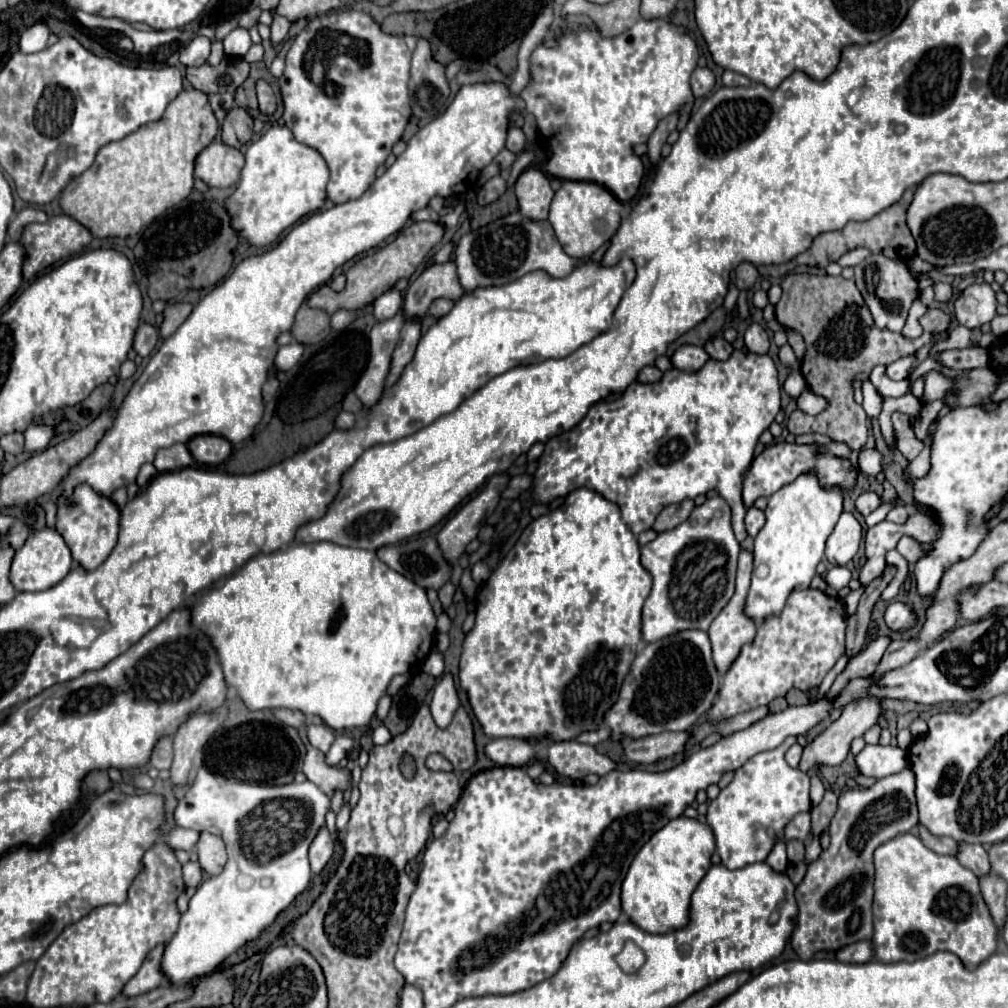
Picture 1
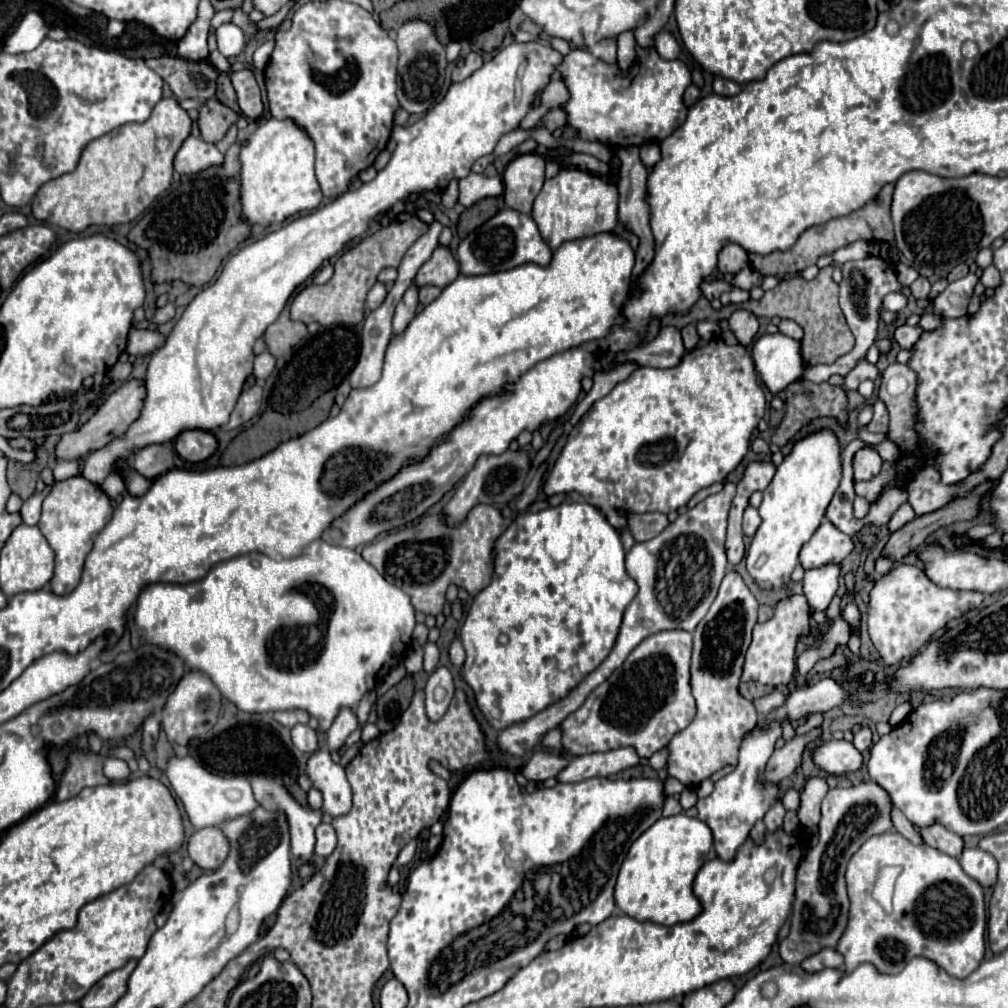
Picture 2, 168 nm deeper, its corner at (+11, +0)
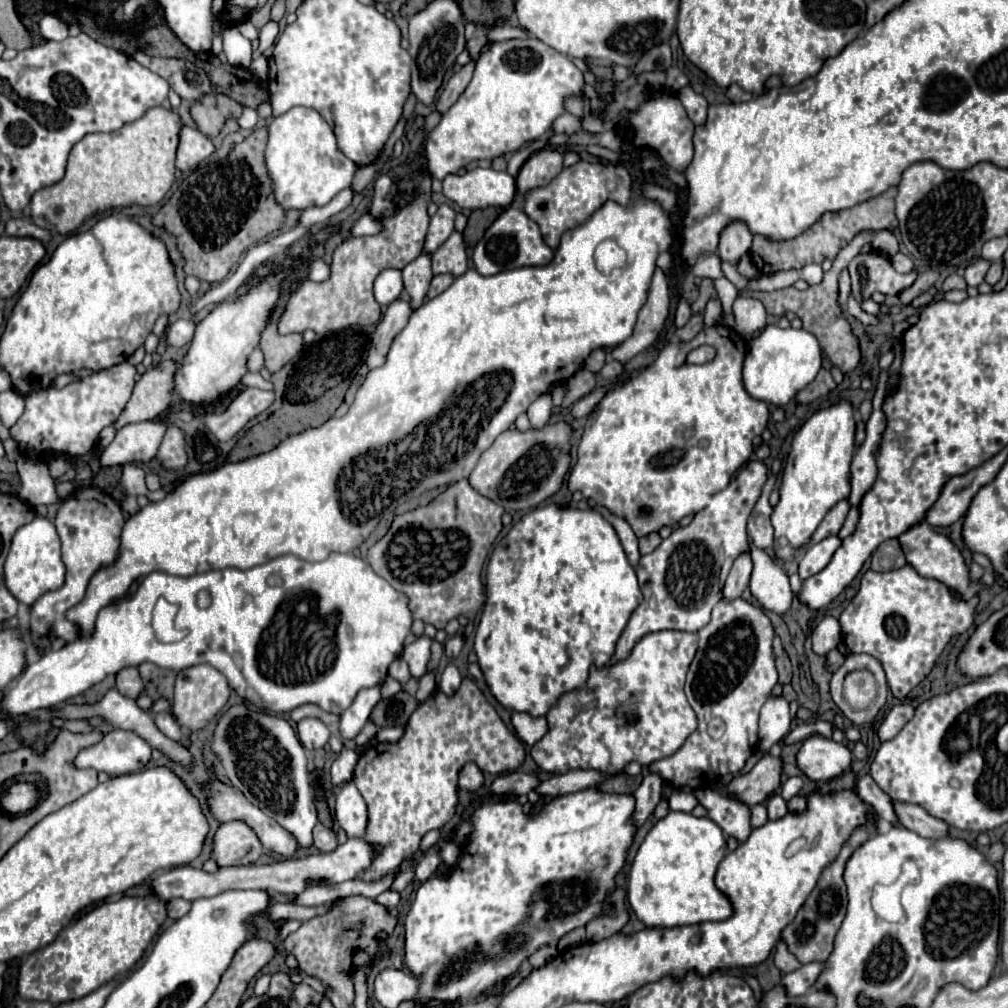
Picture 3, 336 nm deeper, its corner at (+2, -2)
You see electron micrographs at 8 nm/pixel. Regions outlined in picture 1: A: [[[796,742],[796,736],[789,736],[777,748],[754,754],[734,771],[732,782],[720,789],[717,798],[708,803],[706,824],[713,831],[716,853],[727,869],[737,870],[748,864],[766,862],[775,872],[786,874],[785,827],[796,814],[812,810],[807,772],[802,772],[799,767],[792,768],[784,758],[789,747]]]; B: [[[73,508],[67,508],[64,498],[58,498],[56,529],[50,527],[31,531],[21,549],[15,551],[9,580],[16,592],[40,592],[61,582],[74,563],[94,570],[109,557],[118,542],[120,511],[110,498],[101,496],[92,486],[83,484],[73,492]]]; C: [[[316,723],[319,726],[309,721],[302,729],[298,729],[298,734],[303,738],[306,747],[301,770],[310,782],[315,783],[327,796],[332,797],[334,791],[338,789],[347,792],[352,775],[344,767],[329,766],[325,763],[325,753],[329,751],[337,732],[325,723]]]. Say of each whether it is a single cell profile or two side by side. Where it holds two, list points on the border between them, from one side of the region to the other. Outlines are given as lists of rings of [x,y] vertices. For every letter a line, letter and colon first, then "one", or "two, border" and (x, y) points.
A: two, border (783, 841), (779, 840), (772, 847), (765, 858), (766, 861)
B: two, border (56, 529), (69, 548), (74, 562)
C: two, border (305, 726), (306, 735), (304, 737), (311, 745), (324, 753)

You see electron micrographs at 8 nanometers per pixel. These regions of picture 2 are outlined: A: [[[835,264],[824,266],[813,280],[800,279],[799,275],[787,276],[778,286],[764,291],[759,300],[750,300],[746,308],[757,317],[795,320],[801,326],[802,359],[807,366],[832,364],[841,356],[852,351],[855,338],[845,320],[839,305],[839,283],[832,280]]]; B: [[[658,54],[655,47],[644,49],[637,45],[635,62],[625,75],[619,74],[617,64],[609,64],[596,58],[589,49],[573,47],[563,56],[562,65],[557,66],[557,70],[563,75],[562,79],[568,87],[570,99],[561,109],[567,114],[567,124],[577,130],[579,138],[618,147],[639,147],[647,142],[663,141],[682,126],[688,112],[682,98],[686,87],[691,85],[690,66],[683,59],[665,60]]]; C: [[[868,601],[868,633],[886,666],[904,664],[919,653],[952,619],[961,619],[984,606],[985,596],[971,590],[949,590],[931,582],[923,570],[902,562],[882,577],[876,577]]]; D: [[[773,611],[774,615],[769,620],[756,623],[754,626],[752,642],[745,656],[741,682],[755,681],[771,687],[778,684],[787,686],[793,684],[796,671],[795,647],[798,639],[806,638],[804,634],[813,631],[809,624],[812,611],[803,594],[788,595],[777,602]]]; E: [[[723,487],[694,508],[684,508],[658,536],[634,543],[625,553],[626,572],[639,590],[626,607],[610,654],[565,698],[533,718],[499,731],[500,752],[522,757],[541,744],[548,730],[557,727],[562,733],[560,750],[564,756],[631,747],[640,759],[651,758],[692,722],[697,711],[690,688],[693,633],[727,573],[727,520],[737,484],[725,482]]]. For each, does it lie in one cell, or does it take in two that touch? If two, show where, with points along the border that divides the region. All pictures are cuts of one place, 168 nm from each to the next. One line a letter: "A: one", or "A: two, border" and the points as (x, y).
A: one
B: one
C: one
D: one
E: two, border (692, 633), (685, 629), (674, 628), (663, 629), (646, 637), (557, 727)

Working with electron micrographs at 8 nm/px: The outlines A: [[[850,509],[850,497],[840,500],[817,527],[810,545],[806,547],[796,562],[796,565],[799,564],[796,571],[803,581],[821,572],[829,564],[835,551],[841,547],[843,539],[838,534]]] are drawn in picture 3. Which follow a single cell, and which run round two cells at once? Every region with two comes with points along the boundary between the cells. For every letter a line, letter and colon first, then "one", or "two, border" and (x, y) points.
A: two, border (837, 535), (827, 535), (810, 545)

